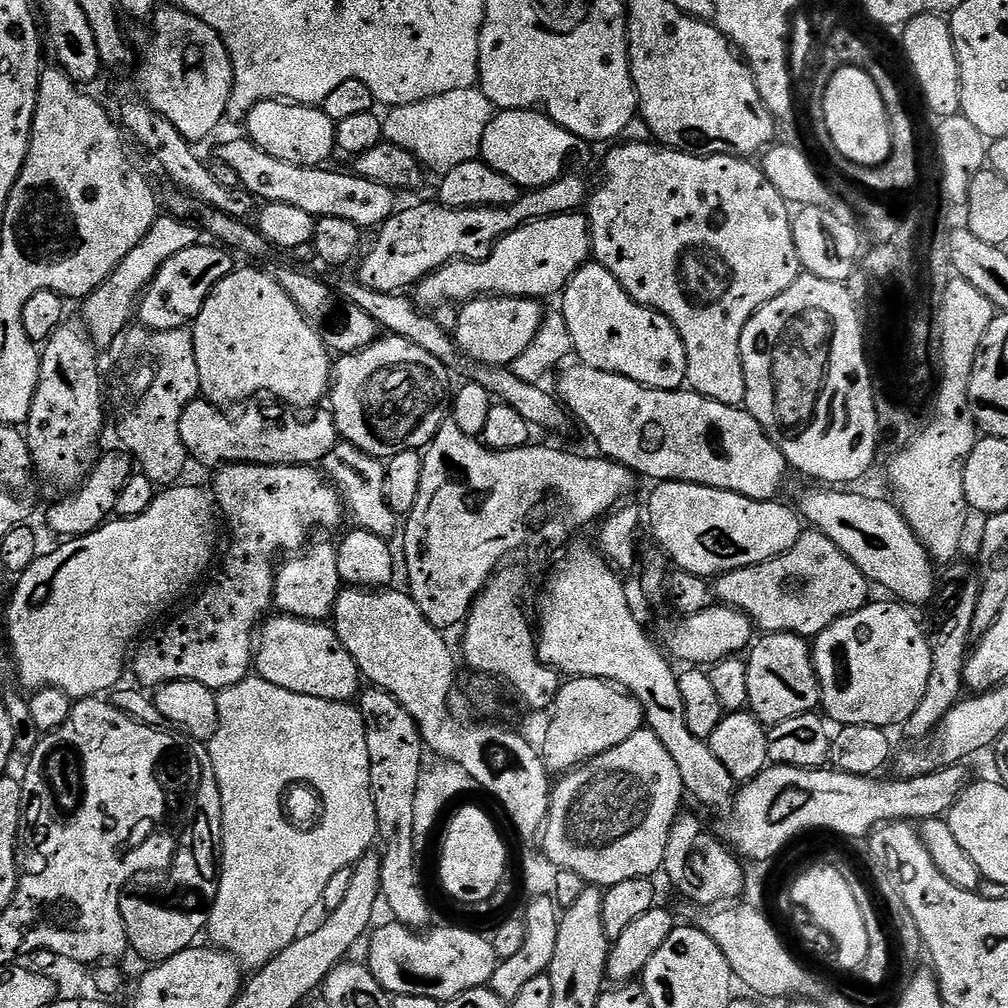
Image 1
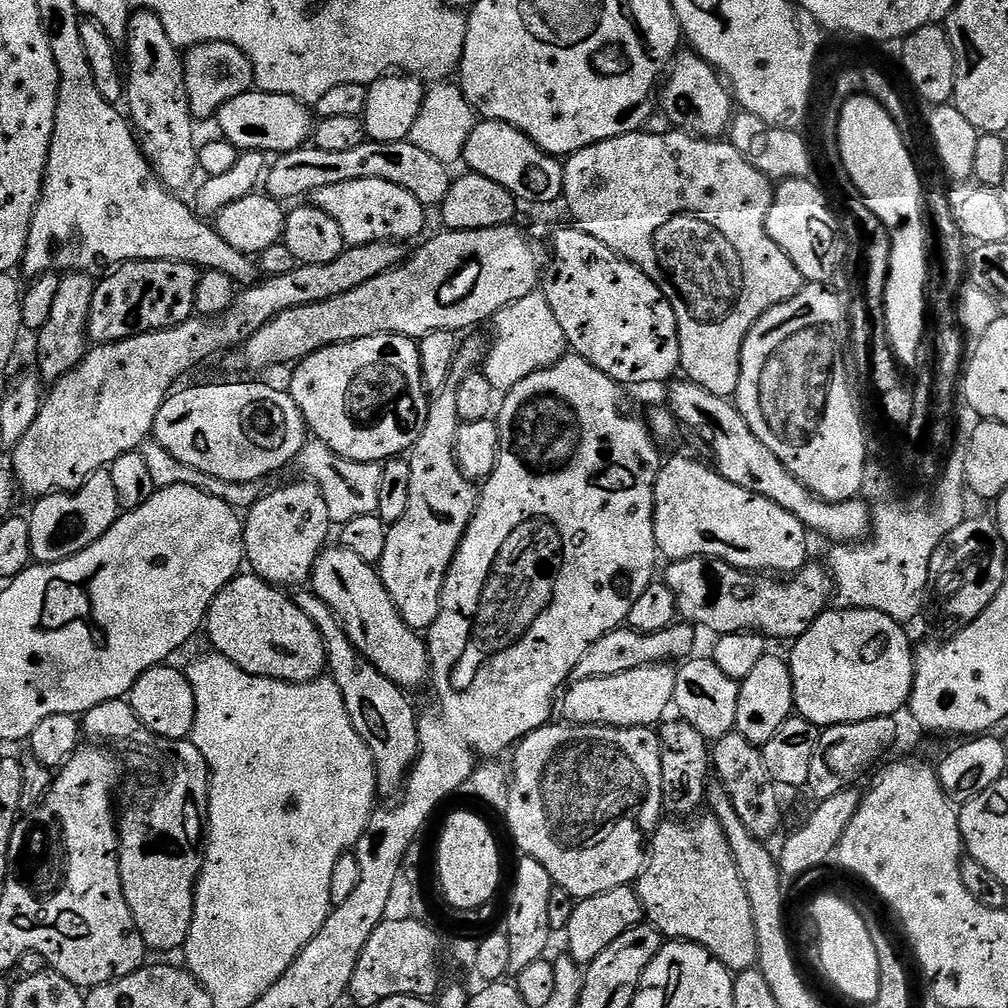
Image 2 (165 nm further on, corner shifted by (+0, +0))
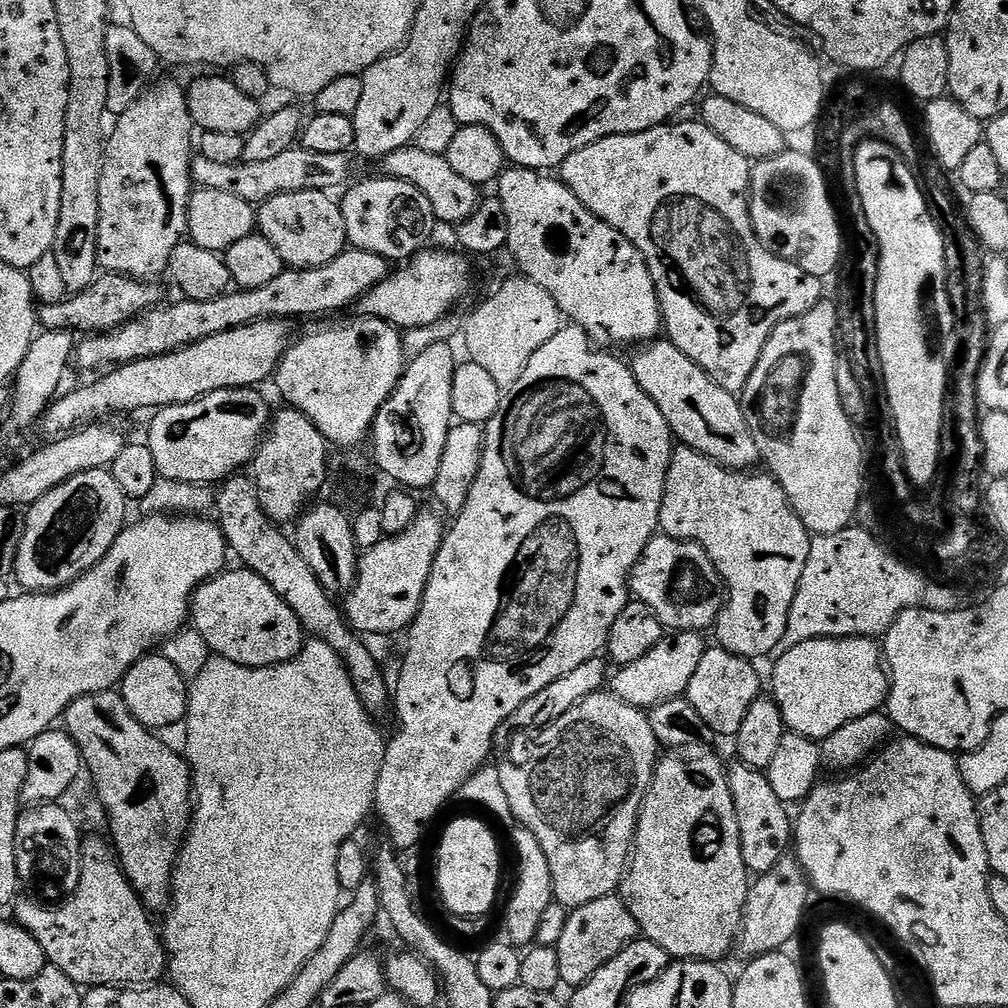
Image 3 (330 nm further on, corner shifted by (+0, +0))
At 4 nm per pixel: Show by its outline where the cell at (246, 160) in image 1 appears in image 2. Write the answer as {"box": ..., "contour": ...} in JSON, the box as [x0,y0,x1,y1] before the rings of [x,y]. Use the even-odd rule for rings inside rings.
{"box":[310,178,425,246],"contour":[[[358,178],[354,182],[322,186],[311,193],[310,204],[338,222],[338,230],[342,230],[342,238],[348,246],[383,240],[409,242],[424,228],[425,205],[420,204],[410,190],[402,190],[402,186],[394,186],[394,182],[382,182],[378,178]]]}

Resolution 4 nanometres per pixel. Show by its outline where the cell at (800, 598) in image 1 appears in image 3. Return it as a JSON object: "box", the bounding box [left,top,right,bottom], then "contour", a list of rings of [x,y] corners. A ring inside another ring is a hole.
{"box":[630,534,722,633],"contour":[[[657,534],[646,546],[642,558],[632,567],[630,573],[630,592],[635,599],[640,600],[664,624],[665,629],[681,632],[703,633],[704,628],[711,629],[722,611],[722,581],[712,565],[712,559],[706,550],[695,542],[676,540],[672,536]]]}

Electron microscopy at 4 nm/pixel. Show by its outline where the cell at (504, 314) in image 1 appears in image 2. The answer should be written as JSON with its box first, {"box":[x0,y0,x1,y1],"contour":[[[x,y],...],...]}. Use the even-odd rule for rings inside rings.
{"box":[378,336,488,634],"contour":[[[472,336],[468,341],[465,339],[456,352],[456,361],[452,367],[447,387],[437,395],[441,395],[437,400],[435,397],[429,403],[426,426],[422,426],[422,434],[407,457],[410,466],[410,506],[406,506],[406,514],[402,514],[400,521],[389,527],[386,550],[382,550],[382,558],[378,565],[382,582],[394,602],[394,606],[400,611],[400,616],[415,632],[421,634],[427,633],[438,618],[440,591],[446,582],[446,574],[450,570],[454,554],[462,542],[464,531],[468,529],[468,524],[476,512],[477,485],[466,479],[456,461],[456,435],[462,423],[458,414],[456,388],[471,372],[477,371],[483,365],[487,355],[488,344],[485,337],[484,340],[480,336]]]}

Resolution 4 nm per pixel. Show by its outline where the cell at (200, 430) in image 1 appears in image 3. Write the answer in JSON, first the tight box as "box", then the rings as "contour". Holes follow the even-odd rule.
{"box":[146,388,270,486],"contour":[[[250,388],[218,390],[189,404],[159,409],[146,437],[157,473],[174,482],[216,486],[247,469],[270,424],[268,404],[258,393]]]}

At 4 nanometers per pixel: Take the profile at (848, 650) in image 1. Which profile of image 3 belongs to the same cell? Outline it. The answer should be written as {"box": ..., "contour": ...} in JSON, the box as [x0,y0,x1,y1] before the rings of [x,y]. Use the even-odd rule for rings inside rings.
{"box":[770,636,890,742],"contour":[[[847,636],[846,638],[822,638],[810,642],[798,642],[794,650],[786,650],[772,667],[772,689],[770,695],[780,708],[784,727],[788,732],[796,732],[811,740],[821,742],[840,730],[847,723],[862,718],[871,712],[881,711],[887,701],[890,677],[882,659],[882,648],[875,639],[867,636]]]}

